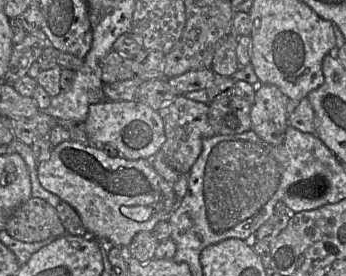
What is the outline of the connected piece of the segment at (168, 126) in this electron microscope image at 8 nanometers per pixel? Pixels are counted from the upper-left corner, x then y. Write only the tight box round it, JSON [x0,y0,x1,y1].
[157,96,215,174]

